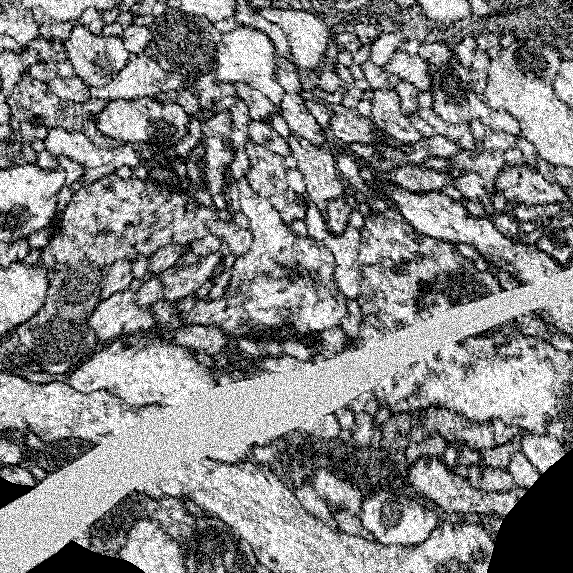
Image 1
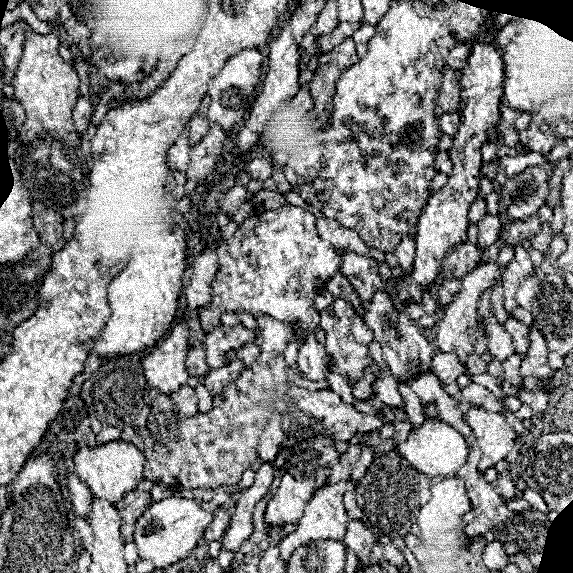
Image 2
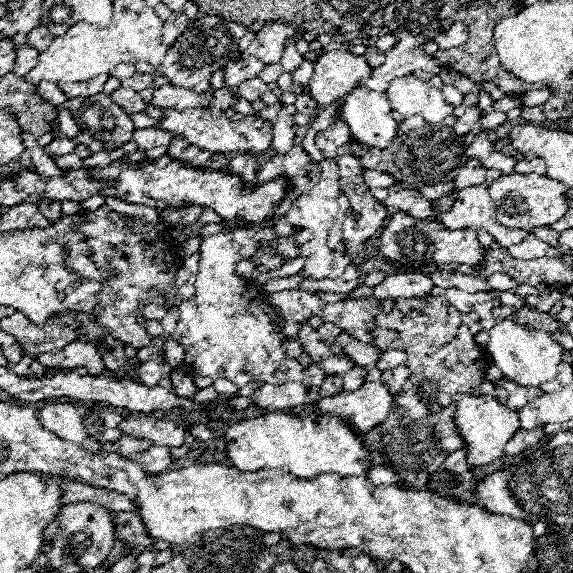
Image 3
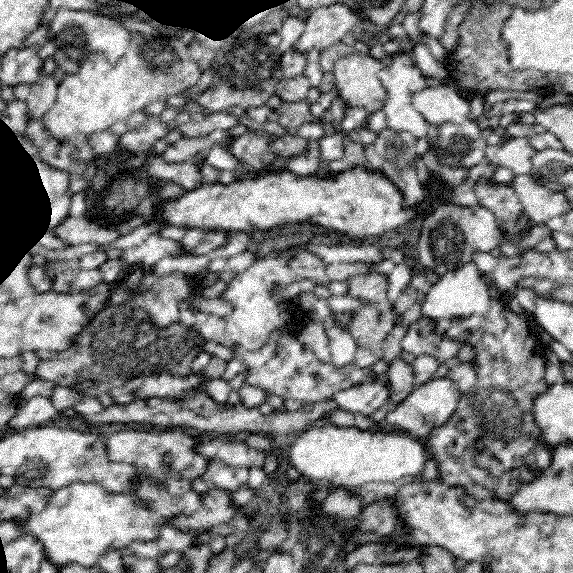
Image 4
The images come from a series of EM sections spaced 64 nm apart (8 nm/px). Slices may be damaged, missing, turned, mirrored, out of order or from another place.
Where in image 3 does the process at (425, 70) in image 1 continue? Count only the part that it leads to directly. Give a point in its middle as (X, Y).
(269, 42)

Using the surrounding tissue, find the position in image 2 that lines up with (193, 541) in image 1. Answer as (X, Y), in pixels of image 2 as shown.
(46, 197)

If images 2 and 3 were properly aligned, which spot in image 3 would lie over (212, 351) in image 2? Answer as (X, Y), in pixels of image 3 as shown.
(339, 366)

